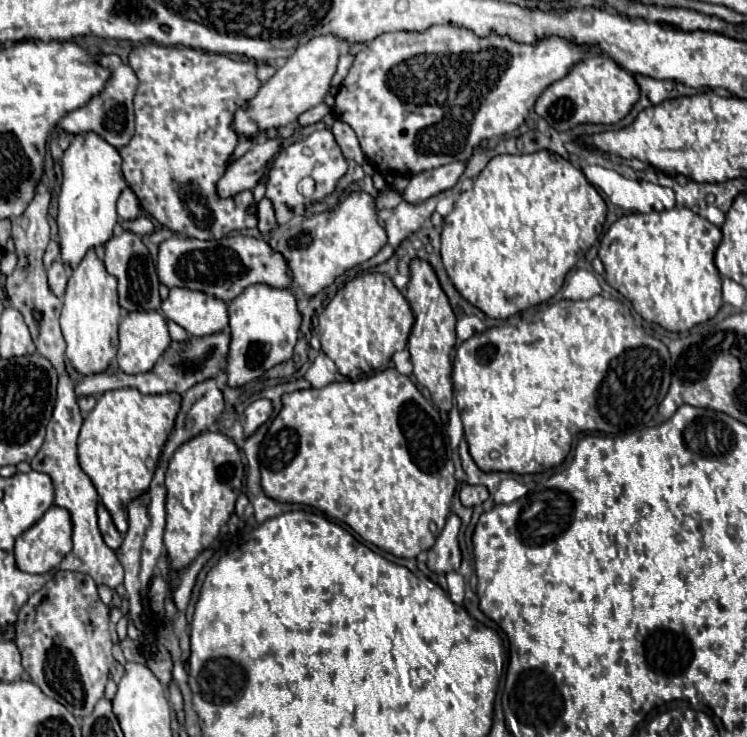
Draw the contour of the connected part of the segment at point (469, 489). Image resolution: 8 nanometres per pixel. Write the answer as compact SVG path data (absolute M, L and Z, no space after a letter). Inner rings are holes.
M465 485L459 497L465 507L475 507L475 505L481 505L489 497L489 493L487 493L487 487L483 485Z

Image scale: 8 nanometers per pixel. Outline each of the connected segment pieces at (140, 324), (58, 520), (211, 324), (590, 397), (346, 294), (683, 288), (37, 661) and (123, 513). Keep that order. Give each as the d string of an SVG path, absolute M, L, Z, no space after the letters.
M133 311L127 313L123 317L123 321L119 323L119 351L117 351L117 365L123 373L129 375L139 375L139 373L147 373L151 371L151 367L155 367L157 359L163 355L163 351L169 347L171 337L169 337L169 329L167 329L167 321L161 313L151 311Z
M51 507L33 527L29 527L19 539L15 541L15 561L17 567L31 575L43 575L51 571L61 559L71 551L71 517L61 507Z
M171 289L169 297L161 303L161 311L165 317L179 327L183 327L189 335L193 337L207 337L219 331L227 329L227 305L211 295L205 295L201 291L191 291L191 289Z
M570 273L570 275L569 275L569 276L568 276L568 278L567 278L567 279L566 279L566 281L565 281L565 283L564 283L564 285L563 285L563 286L562 286L562 288L561 288L561 290L560 290L560 291L559 291L559 292L558 292L558 293L557 293L557 294L556 294L556 295L555 295L555 296L554 296L554 297L553 297L553 298L552 298L552 299L551 299L551 300L549 300L549 301L548 301L548 302L546 302L546 303L542 303L542 304L540 304L540 305L537 305L537 306L535 306L535 307L534 307L534 310L533 310L533 307L532 307L532 308L529 308L529 309L527 309L527 310L526 310L526 311L522 311L522 312L520 312L520 313L517 313L517 314L515 314L515 315L513 315L513 316L511 316L511 317L510 317L510 318L508 318L508 319L506 319L506 320L505 320L505 321L503 321L503 323L501 323L501 324L500 324L500 326L494 326L494 327L491 327L491 328L488 328L488 329L487 329L487 331L483 331L483 333L475 333L475 335L473 335L473 337L471 337L471 339L467 339L467 341L463 341L463 343L461 343L461 345L459 345L459 349L457 349L457 355L455 355L455 361L453 361L453 373L451 373L451 381L453 381L453 395L455 395L455 401L457 401L457 407L459 407L459 415L461 415L461 421L463 421L463 429L465 429L465 437L467 437L467 443L469 443L469 453L471 453L471 457L473 457L473 459L475 459L475 463L477 463L477 467L483 467L483 471L509 471L509 473L519 473L519 475L525 475L525 473L541 473L541 471L547 471L547 469L551 469L551 467L557 467L557 465L559 465L559 463L561 463L561 461L563 461L563 459L565 459L565 457L567 457L567 453L569 453L569 449L571 449L571 443L573 443L573 435L577 435L577 433L587 433L587 431L601 431L601 433L607 433L607 435L621 435L621 433L633 433L633 431L639 431L639 429L643 429L643 427L647 427L647 423L651 423L651 419L653 419L653 415L655 415L655 413L657 413L657 407L659 407L659 403L661 403L661 401L663 401L663 397L665 397L665 393L667 393L667 391L669 391L669 377L671 377L671 359L669 359L669 351L667 351L667 349L665 349L665 345L663 345L663 343L661 343L661 341L659 341L659 339L655 339L655 337L651 337L651 335L647 335L647 333L645 333L645 331L643 331L643 329L639 329L639 327L635 327L635 323L633 323L633 317L631 317L631 313L629 313L629 309L627 309L627 307L625 307L625 305L621 305L621 303L619 303L619 301L615 301L615 299L611 299L611 297L608 297L608 296L607 296L607 295L604 295L604 294L602 294L602 289L601 289L601 293L599 293L599 295L595 295L595 297L591 297L591 299L565 299L565 297L563 297L563 287L565 287L565 285L567 285L567 281L569 281L569 277L571 277L571 273Z
M363 273L345 283L319 315L319 341L339 373L356 380L361 371L385 369L393 353L407 347L411 325L411 307L393 281L383 273Z
M673 207L653 213L629 213L617 219L603 235L599 259L605 265L607 283L633 303L633 309L649 323L659 323L667 331L689 331L715 317L721 307L721 277L713 255L721 241L721 229L687 207Z
M57 569L35 595L21 607L15 623L15 645L19 647L23 669L41 691L65 705L75 717L85 717L93 711L95 703L103 697L109 671L107 671L107 635L109 635L109 607L99 599L97 585L87 573Z
M131 387L115 389L103 393L95 409L83 421L79 433L79 465L89 475L101 503L107 507L121 535L127 533L127 503L151 485L159 465L159 455L175 429L179 403L179 393L141 395Z

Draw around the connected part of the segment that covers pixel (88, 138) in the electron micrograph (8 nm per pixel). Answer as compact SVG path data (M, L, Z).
M95 133L75 135L61 161L63 181L59 193L59 245L63 265L75 269L89 249L99 249L111 239L117 225L115 203L119 193L127 187L121 173L121 155L107 141Z

